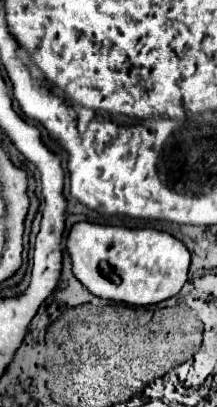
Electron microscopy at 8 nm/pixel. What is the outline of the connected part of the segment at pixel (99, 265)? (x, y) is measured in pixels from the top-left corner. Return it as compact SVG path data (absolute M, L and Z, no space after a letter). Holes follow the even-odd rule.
M78 222L68 234L66 248L72 258L74 276L98 298L148 306L168 300L188 280L190 252L174 236L154 228L124 228ZM118 276L118 280L110 280Z

